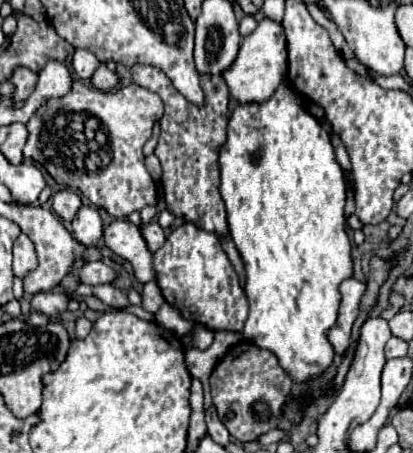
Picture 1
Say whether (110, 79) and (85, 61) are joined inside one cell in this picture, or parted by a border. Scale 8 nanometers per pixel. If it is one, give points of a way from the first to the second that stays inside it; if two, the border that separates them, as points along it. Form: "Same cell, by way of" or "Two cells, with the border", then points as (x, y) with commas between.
Two cells, with the border (89, 83), (91, 77), (93, 77), (93, 75), (95, 74), (95, 71), (97, 71), (97, 69), (99, 68), (100, 63)

